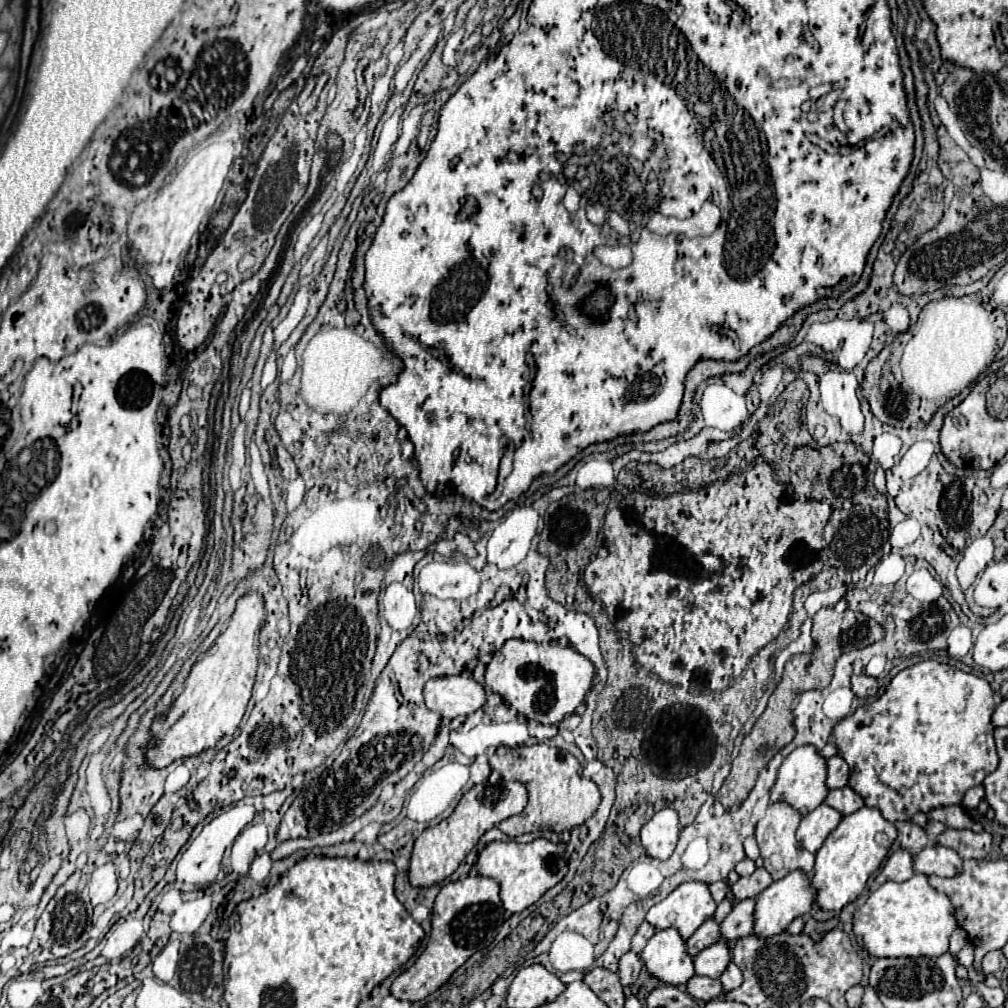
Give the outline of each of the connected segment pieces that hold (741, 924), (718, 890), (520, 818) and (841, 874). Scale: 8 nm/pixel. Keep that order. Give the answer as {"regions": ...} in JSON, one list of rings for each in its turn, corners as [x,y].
{"regions":[[[[742,899],[734,905],[732,913],[722,921],[722,937],[734,941],[738,937],[746,937],[754,927],[754,905],[756,899]]],[[[716,881],[716,883],[710,883],[710,893],[712,893],[712,897],[714,897],[714,901],[716,903],[720,903],[726,895],[728,895],[728,883],[726,881]]],[[[536,743],[530,747],[498,747],[498,751],[490,759],[490,765],[500,773],[502,781],[518,781],[528,789],[528,803],[524,811],[508,817],[498,825],[500,831],[508,837],[542,829],[550,829],[556,833],[570,831],[590,819],[600,805],[600,791],[596,783],[582,777],[582,765],[568,751],[550,747],[546,743]]],[[[862,807],[852,815],[846,815],[840,825],[828,835],[822,849],[816,853],[814,877],[812,885],[818,891],[816,905],[826,911],[840,911],[848,903],[852,903],[868,879],[880,869],[880,863],[890,851],[890,843],[896,841],[894,823],[886,821],[878,809]]]]}

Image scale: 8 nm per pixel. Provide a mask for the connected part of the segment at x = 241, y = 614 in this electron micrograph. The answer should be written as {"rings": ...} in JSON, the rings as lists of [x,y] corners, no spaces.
{"rings":[[[250,591],[238,599],[236,609],[228,619],[228,627],[190,669],[190,675],[184,681],[184,691],[174,699],[172,707],[164,715],[152,721],[152,743],[144,749],[144,759],[150,767],[164,769],[174,759],[196,757],[214,747],[222,737],[236,731],[256,679],[264,617],[264,597],[258,591]]]}

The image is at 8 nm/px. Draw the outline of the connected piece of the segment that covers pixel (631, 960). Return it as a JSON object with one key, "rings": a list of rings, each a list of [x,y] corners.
{"rings":[[[628,951],[626,955],[622,955],[622,959],[620,959],[620,971],[618,971],[622,985],[632,985],[638,979],[638,973],[640,973],[642,965],[644,963],[638,957],[638,953]]]}

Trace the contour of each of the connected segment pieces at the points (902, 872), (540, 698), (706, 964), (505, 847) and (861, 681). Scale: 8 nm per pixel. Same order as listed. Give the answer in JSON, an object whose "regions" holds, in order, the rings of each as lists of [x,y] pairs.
{"regions":[[[[898,849],[894,851],[886,863],[882,865],[878,877],[876,877],[876,883],[882,885],[886,881],[896,881],[896,883],[902,883],[902,881],[908,881],[912,875],[914,875],[914,869],[912,869],[912,863],[914,863],[914,857],[910,851],[906,849]]],[[[508,639],[486,665],[486,685],[520,715],[544,725],[556,725],[566,715],[572,715],[590,691],[594,675],[592,661],[576,649],[522,639]]],[[[724,939],[716,941],[714,945],[702,949],[696,959],[696,973],[698,975],[706,975],[706,977],[720,977],[722,971],[728,967],[730,963],[730,947]]],[[[534,839],[530,843],[492,841],[478,855],[476,869],[480,875],[500,883],[500,899],[506,911],[522,913],[526,907],[536,903],[550,887],[562,881],[568,871],[568,861],[560,853],[558,845],[548,839]]],[[[860,673],[860,675],[852,677],[852,691],[858,699],[870,699],[870,697],[876,695],[878,683],[876,683],[874,677],[870,677],[866,673]]]]}

